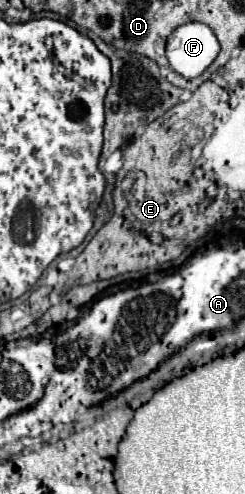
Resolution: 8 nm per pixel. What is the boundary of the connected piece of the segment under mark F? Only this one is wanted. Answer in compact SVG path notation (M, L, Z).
M197 21L179 25L167 37L167 59L175 73L193 79L199 77L217 57L219 41L215 33Z

